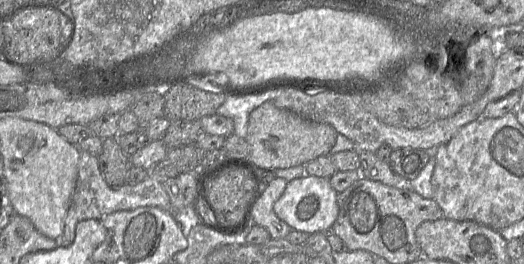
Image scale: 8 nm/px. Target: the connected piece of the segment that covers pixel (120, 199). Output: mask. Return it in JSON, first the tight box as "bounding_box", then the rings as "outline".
{"bounding_box":[55,150,172,247],"outline":[[[80,150],[76,186],[65,217],[63,234],[61,238],[55,239],[57,247],[68,247],[73,243],[76,226],[80,221],[102,218],[116,211],[135,210],[139,207],[157,207],[172,212],[170,198],[162,183],[157,179],[149,175],[145,180],[135,185],[125,183],[120,187],[111,187],[100,171],[98,157]]]}

